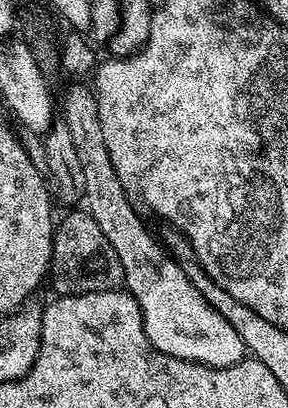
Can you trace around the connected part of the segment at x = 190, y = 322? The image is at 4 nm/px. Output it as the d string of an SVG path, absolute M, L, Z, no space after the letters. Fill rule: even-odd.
M72 82L64 92L62 115L70 126L70 135L78 159L85 170L85 190L82 197L86 211L106 234L118 262L124 271L123 287L136 299L142 310L142 322L146 338L162 354L182 358L190 362L205 364L211 368L234 366L246 358L242 338L234 331L234 326L202 298L202 294L182 274L176 261L164 251L161 241L148 233L142 217L136 213L137 205L130 199L127 190L118 182L118 174L110 162L110 150L98 118L96 93L84 82ZM88 203L88 204L86 204Z

